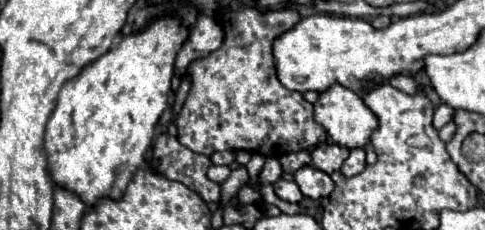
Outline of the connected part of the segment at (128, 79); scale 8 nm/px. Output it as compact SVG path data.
M160 18L150 28L122 38L112 50L100 56L96 62L86 66L80 76L68 80L58 96L56 108L46 124L44 150L50 178L56 186L74 192L88 208L102 198L120 200L124 190L146 160L146 152L154 138L154 128L160 114L166 110L166 96L170 92L170 80L174 74L174 60L188 38L188 30L176 18Z

